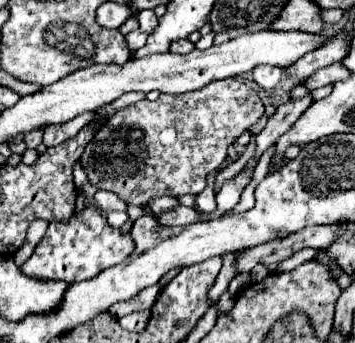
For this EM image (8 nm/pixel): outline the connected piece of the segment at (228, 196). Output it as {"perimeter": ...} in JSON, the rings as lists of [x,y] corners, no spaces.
{"perimeter":[[[254,169],[245,170],[232,179],[226,180],[220,192],[216,195],[217,208],[209,214],[209,218],[223,216],[232,210],[239,202],[245,187],[251,181]]]}

